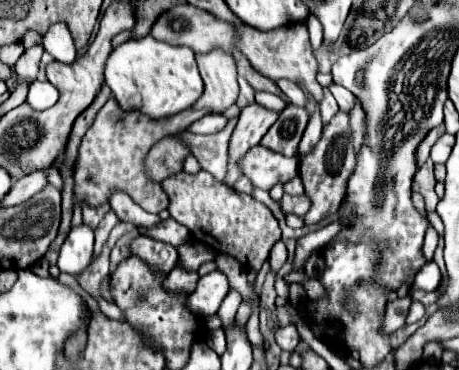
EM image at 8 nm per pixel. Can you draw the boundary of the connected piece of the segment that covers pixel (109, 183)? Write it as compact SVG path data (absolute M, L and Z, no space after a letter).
M110 98L96 114L94 124L84 134L78 156L72 164L72 178L74 178L74 204L86 202L92 208L98 208L106 202L110 202L110 196L114 192L128 194L140 208L152 214L160 214L168 208L168 196L162 192L160 184L150 182L150 178L144 172L144 158L146 152L162 140L164 136L172 136L176 132L186 130L194 120L202 118L202 110L184 110L176 116L162 118L162 120L150 120L148 116L142 116L140 112L124 112L118 108L118 102Z

